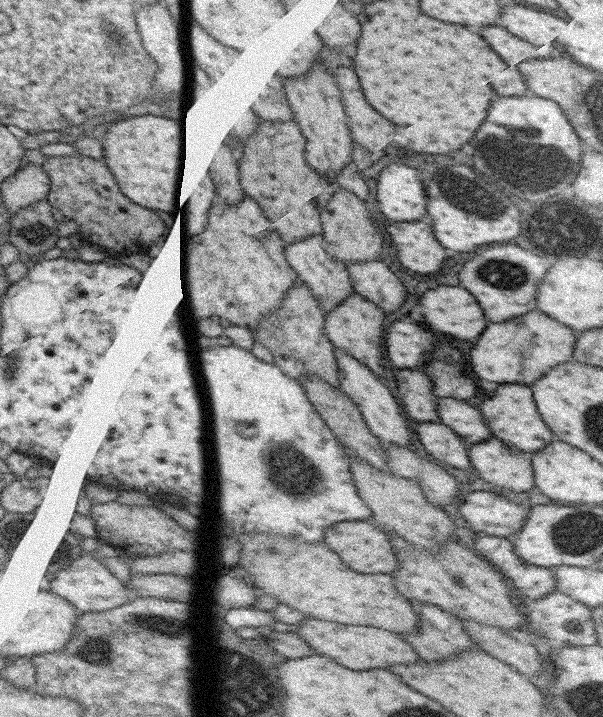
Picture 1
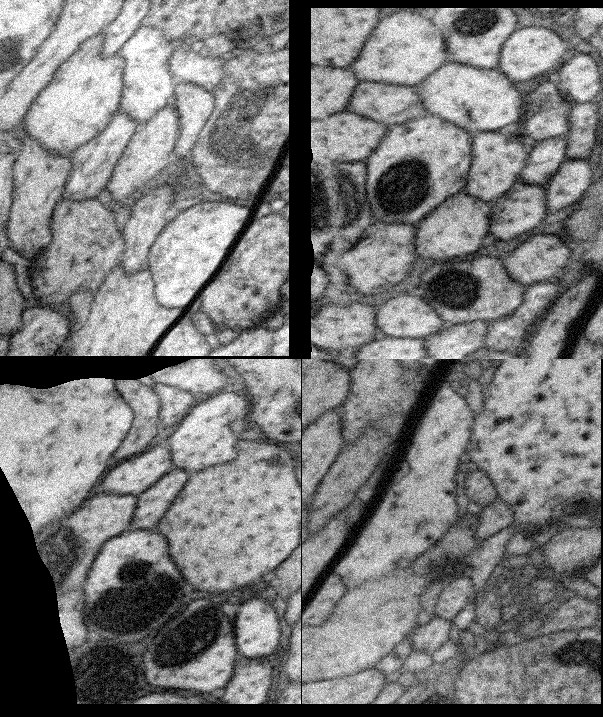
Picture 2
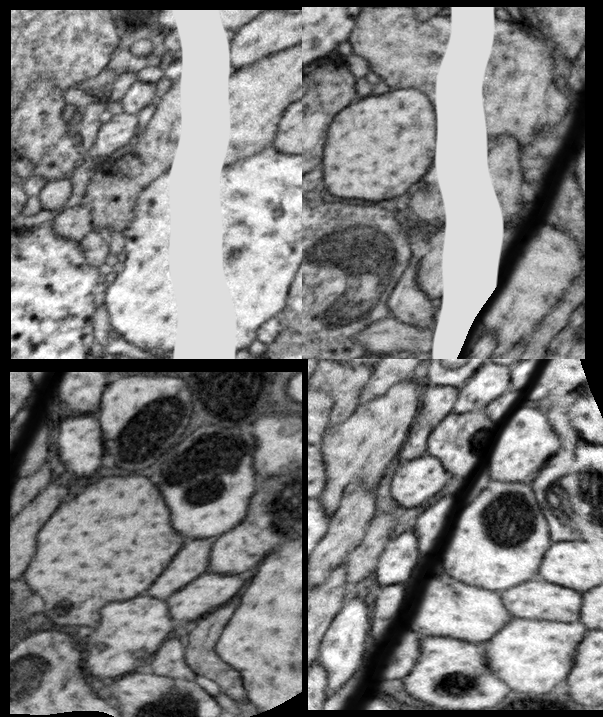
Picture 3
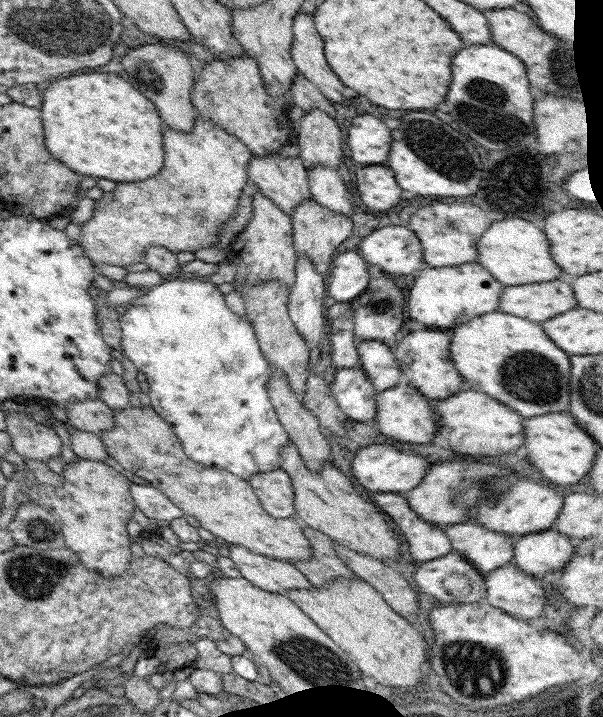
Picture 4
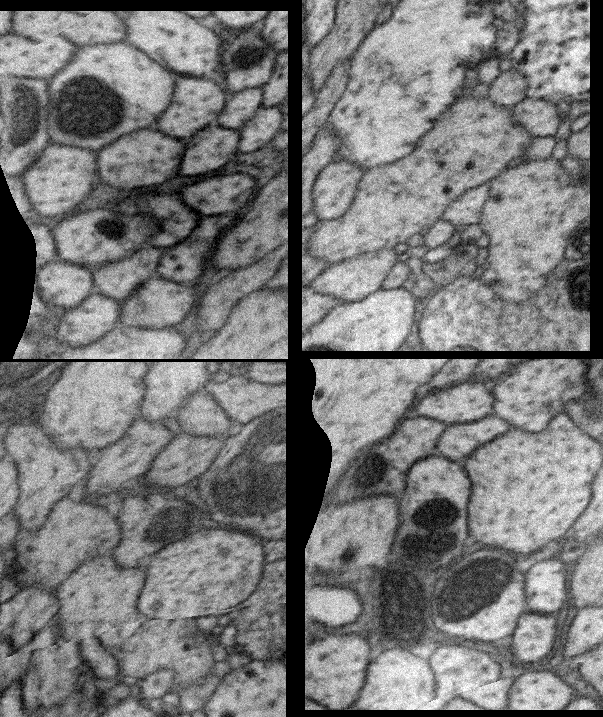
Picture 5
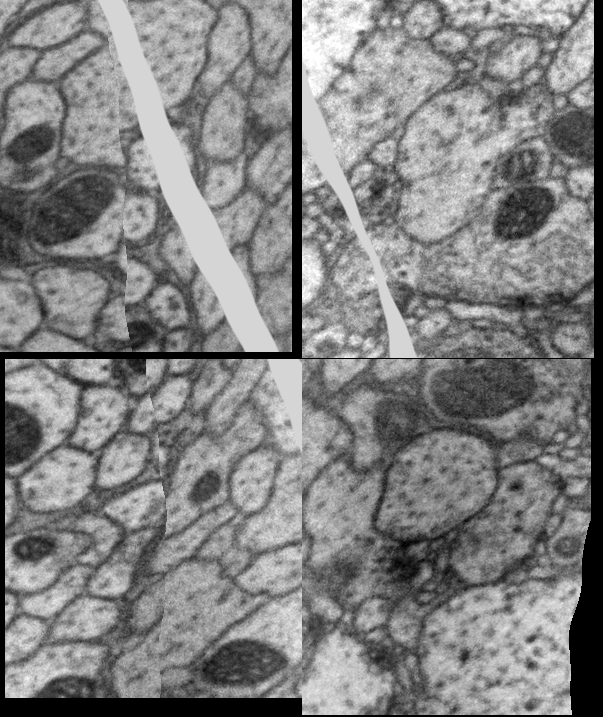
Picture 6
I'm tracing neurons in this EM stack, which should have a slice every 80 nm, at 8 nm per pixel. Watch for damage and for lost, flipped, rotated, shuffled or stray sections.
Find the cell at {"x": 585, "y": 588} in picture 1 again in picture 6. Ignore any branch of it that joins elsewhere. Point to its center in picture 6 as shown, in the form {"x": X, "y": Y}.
{"x": 47, "y": 604}

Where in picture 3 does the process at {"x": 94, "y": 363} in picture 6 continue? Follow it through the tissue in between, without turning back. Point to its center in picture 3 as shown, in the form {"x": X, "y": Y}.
{"x": 435, "y": 604}

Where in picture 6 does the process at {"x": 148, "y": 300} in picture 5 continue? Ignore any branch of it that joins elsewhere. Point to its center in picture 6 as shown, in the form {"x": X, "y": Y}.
{"x": 94, "y": 617}

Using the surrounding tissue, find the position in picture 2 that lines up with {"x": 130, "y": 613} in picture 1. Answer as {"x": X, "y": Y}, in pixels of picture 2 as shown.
{"x": 590, "y": 640}

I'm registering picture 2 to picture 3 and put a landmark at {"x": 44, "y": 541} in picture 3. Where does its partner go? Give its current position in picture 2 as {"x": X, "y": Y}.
{"x": 292, "y": 533}

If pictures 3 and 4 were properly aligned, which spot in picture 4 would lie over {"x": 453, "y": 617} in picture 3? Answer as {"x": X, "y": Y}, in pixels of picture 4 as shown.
{"x": 459, "y": 286}

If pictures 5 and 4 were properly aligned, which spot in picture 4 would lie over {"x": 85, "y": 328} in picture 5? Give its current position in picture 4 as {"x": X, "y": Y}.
{"x": 512, "y": 602}

